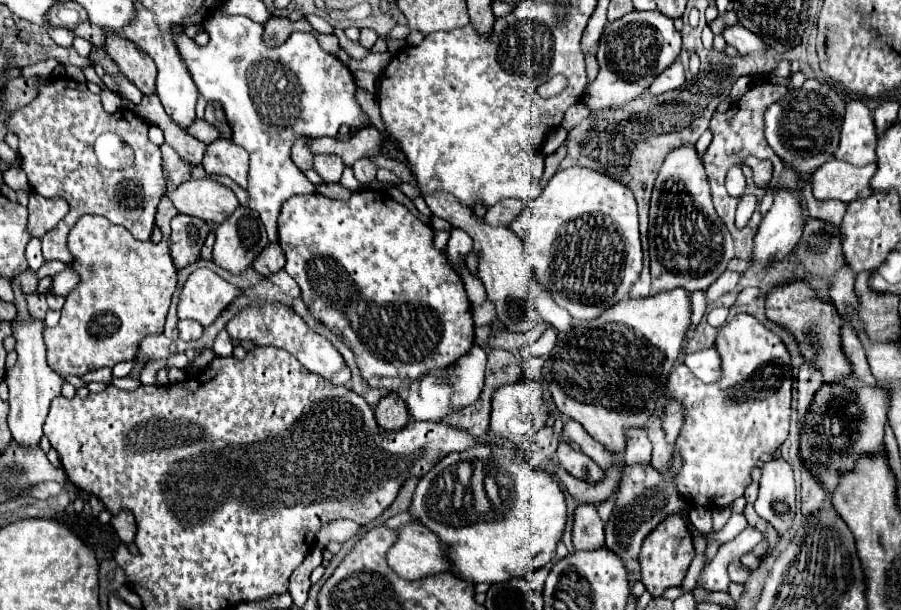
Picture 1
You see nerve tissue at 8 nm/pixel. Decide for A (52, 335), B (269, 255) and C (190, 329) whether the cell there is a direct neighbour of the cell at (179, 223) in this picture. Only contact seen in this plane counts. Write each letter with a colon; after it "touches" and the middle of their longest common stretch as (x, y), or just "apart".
A: touches (171, 257)
B: apart
C: apart

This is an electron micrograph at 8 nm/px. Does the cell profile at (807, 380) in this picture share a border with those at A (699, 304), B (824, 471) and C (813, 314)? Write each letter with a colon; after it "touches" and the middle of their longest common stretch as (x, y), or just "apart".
A: apart
B: touches (810, 402)
C: touches (817, 368)

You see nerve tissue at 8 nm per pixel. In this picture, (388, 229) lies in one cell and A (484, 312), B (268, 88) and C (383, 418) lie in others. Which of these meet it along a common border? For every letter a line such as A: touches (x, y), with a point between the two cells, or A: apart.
A: touches (472, 318)
B: touches (282, 206)
C: touches (395, 392)

